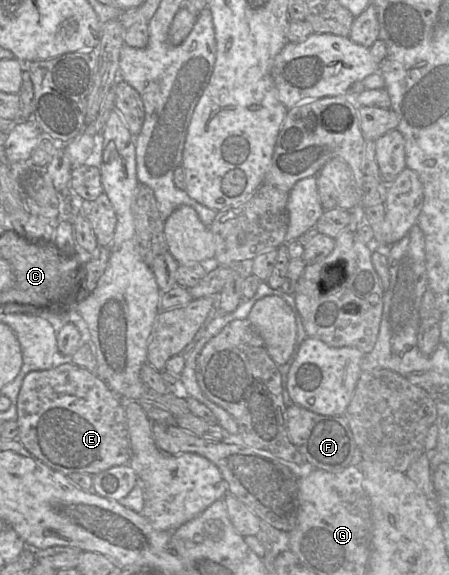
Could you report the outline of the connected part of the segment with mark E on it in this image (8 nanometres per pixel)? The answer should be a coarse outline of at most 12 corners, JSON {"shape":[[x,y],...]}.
{"shape":[[71,362],[28,373],[17,440],[65,475],[126,465],[125,404]]}

